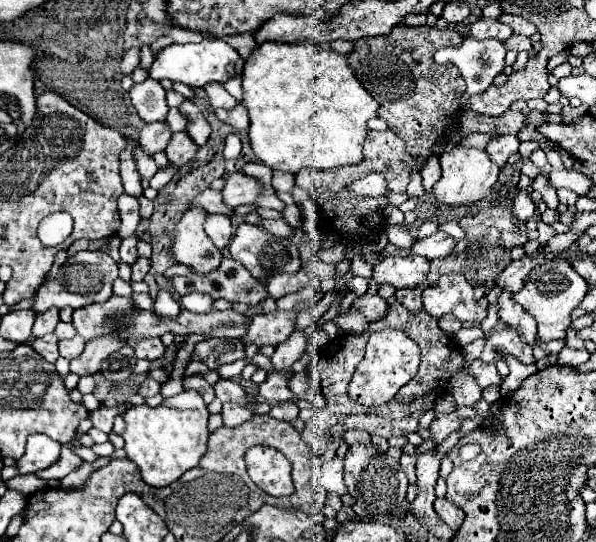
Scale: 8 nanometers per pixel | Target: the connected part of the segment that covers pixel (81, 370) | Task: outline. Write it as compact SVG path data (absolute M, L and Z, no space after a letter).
M99 336L85 344L83 354L79 358L71 360L71 372L77 376L91 376L101 370L101 364L105 358L109 358L115 350L125 346L125 342L119 342L115 336Z

